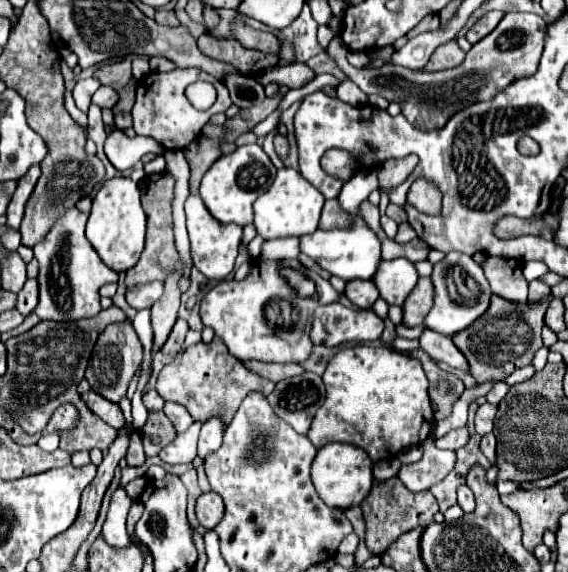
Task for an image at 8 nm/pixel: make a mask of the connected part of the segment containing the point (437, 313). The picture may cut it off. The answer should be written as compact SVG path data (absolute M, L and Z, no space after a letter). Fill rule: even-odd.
M451 252L451 254L447 254L445 256L445 260L441 260L441 262L437 262L437 264L433 264L433 272L431 272L431 280L433 280L433 288L435 288L435 296L433 296L433 308L431 308L431 312L425 316L425 326L429 328L429 330L435 330L435 332L439 332L439 334L445 334L445 336L453 336L455 332L459 332L459 330L463 330L463 328L467 328L469 324L473 324L487 308L489 308L489 300L491 300L491 288L489 288L489 284L487 284L487 280L485 280L485 276L483 276L483 272L481 270L477 270L477 264L473 262L473 258L469 258L469 256L465 256L465 254L459 254L459 252ZM443 262L461 262L463 264L463 270L479 284L479 288L481 288L481 294L479 294L479 298L477 298L477 302L475 302L475 306L463 306L463 304L455 304L451 298L449 298L449 294L447 294L447 286L445 286L445 274L443 274Z

